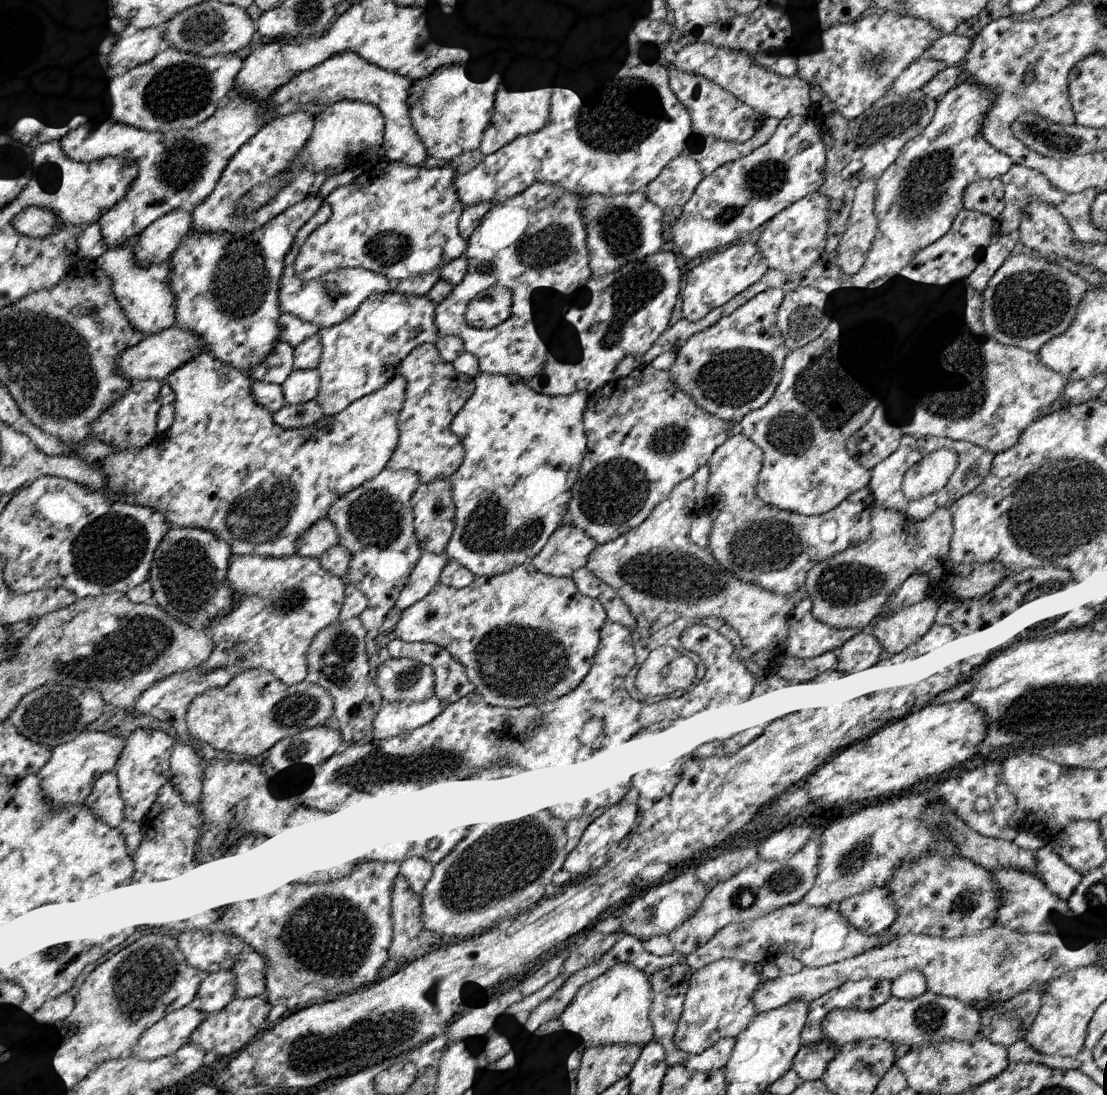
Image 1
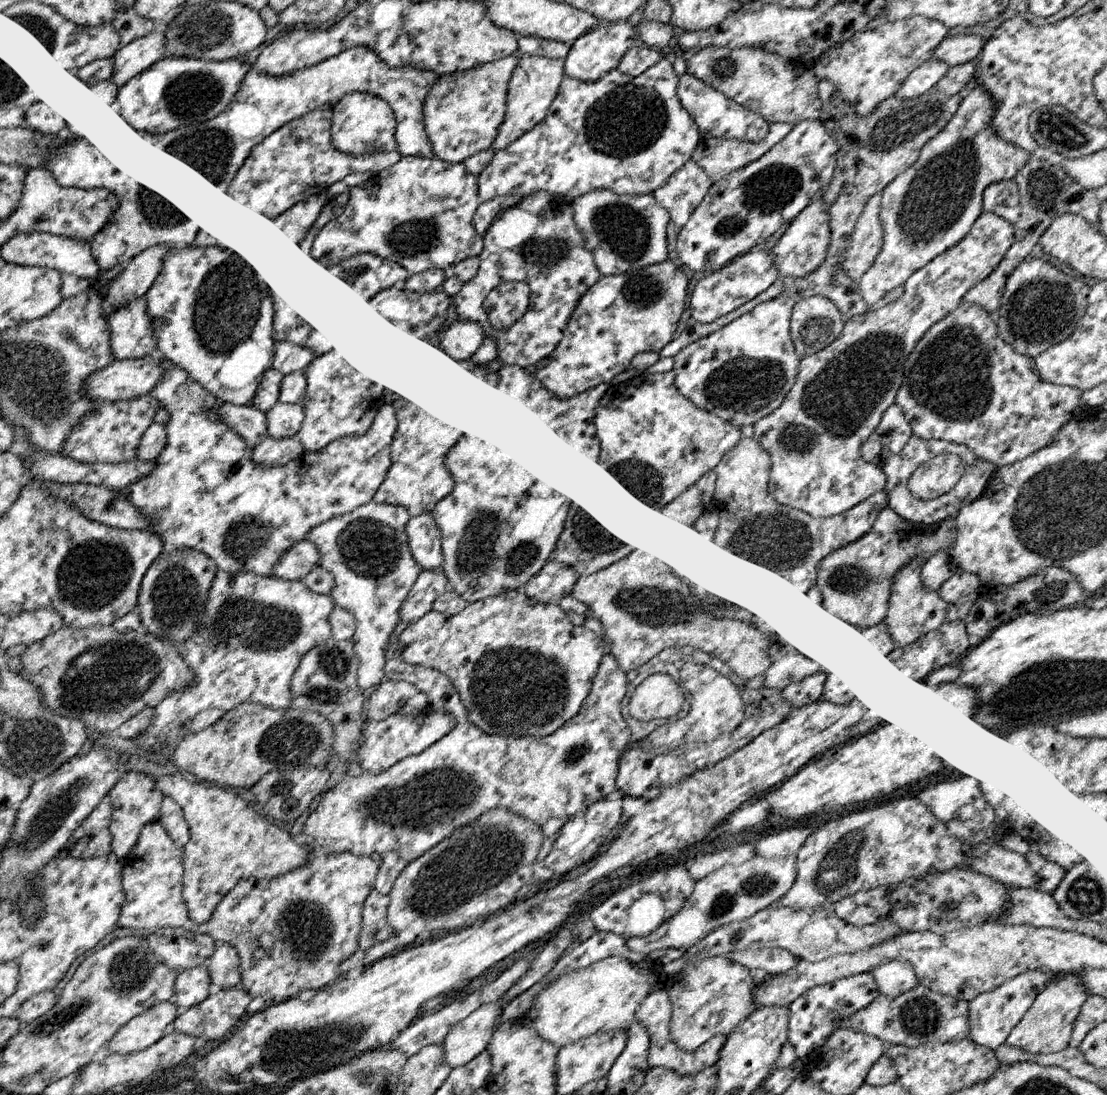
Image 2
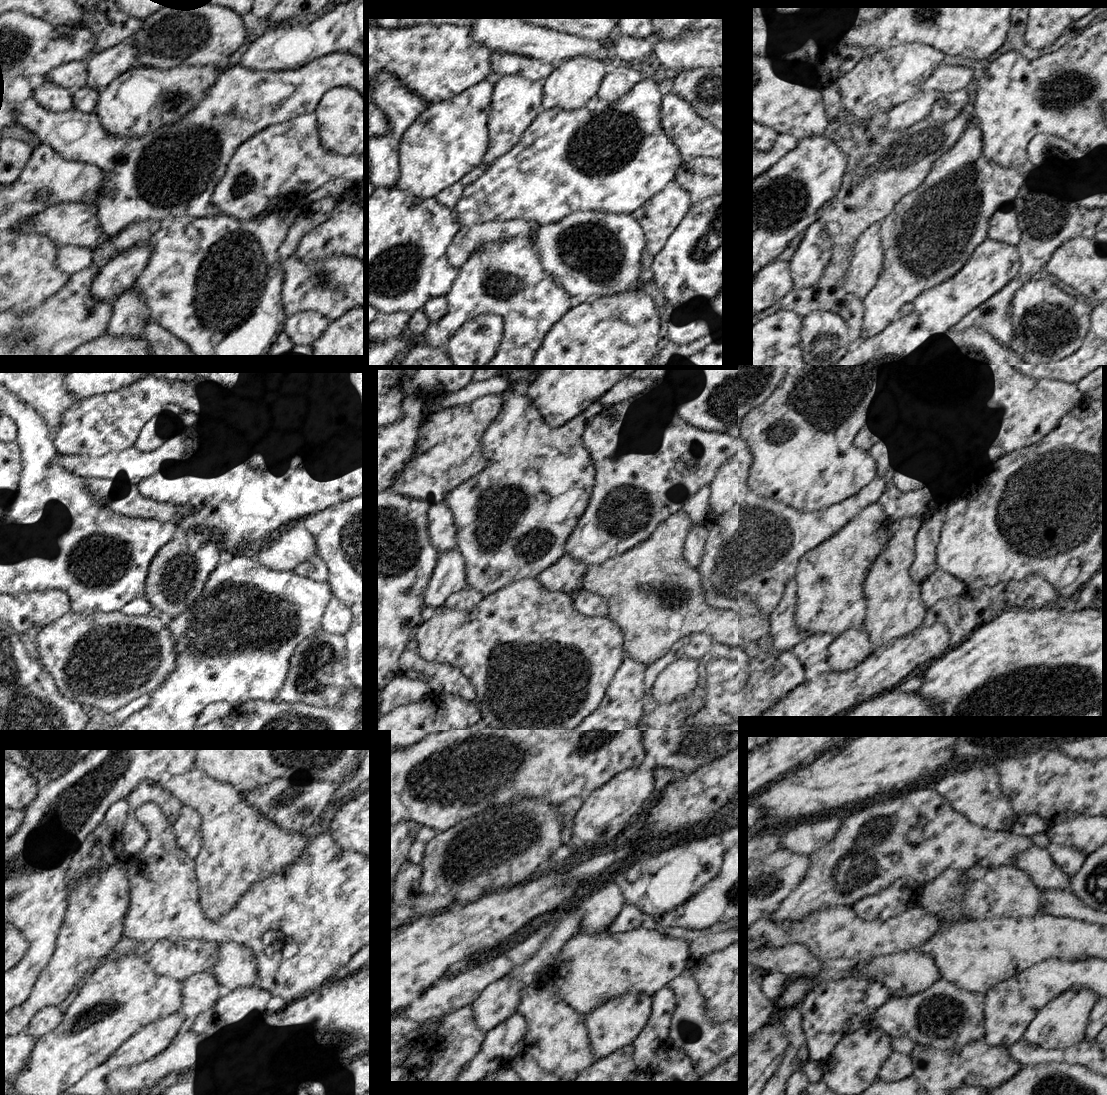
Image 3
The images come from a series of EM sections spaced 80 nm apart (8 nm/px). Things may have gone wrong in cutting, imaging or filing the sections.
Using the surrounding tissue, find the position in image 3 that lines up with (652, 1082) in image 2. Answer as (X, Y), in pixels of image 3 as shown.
(680, 1059)

